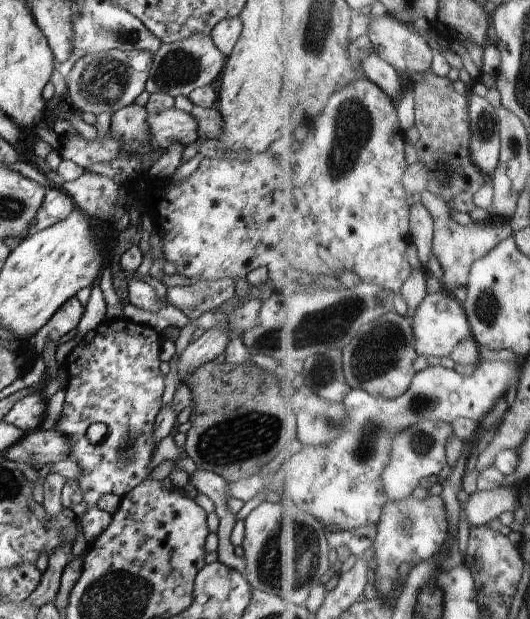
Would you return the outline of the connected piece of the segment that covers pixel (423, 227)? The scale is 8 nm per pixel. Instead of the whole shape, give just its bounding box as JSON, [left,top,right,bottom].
[411,200,436,268]

